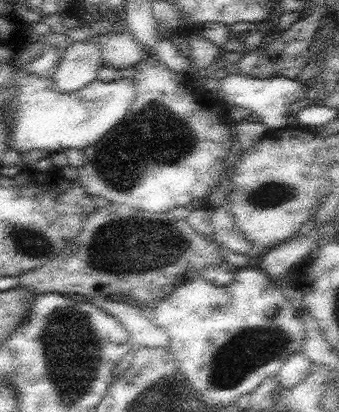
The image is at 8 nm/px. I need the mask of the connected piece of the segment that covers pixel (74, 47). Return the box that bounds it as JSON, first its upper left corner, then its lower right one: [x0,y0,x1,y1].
[55,39,103,93]

